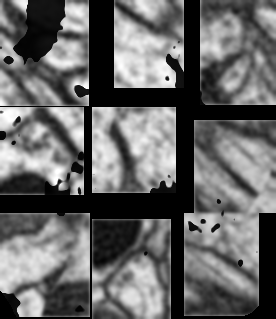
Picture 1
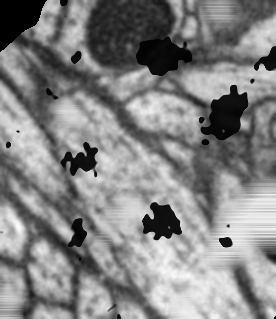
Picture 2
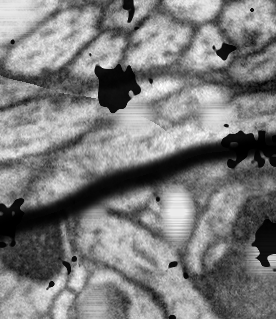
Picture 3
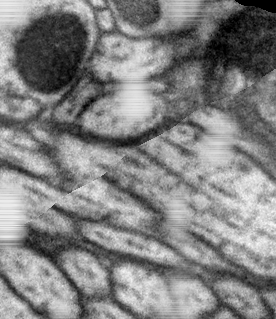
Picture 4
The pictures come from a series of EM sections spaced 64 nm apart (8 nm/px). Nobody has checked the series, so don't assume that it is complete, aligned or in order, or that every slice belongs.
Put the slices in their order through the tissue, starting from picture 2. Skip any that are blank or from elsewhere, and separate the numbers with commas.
2, 3, 4, 1

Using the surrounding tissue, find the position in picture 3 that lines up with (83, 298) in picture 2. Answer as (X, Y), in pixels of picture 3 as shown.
(189, 49)

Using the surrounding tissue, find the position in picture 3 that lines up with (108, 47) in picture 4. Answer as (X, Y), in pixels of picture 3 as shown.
(83, 246)

